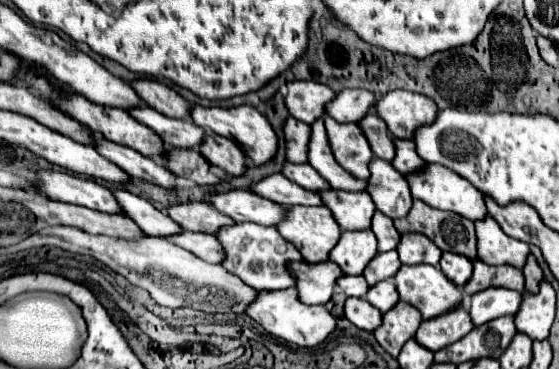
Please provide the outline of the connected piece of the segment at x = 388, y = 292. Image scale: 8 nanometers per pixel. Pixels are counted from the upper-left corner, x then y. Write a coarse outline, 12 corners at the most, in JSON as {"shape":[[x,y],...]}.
{"shape":[[392,280],[368,290],[366,300],[380,312],[398,304],[400,296]]}

